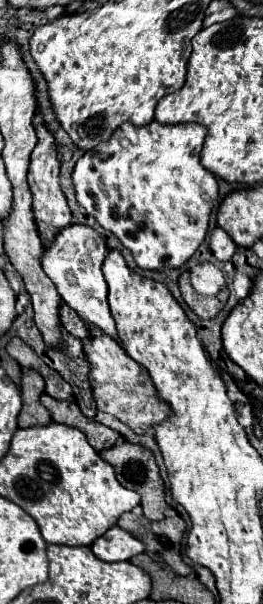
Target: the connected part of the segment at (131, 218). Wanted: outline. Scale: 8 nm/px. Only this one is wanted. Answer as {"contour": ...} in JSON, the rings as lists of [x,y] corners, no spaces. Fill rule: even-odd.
{"contour":[[[152,121],[144,127],[122,123],[110,141],[100,143],[92,151],[86,151],[74,171],[72,181],[76,187],[78,203],[110,233],[114,233],[126,249],[130,249],[134,261],[142,269],[174,269],[182,267],[206,237],[210,213],[218,201],[218,183],[200,163],[200,151],[206,137],[206,127],[198,123],[162,125]]]}

